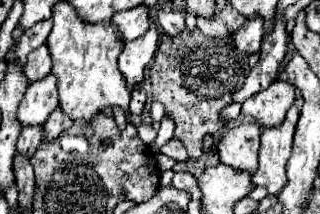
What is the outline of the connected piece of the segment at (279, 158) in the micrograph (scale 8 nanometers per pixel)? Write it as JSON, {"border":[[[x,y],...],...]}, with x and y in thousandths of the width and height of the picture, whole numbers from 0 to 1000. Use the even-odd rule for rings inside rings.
{"border":[[[925,449],[919,486],[894,523],[888,579],[875,579],[869,598],[831,598],[813,636],[813,776],[800,813],[788,813],[788,850],[794,869],[831,869],[844,907],[863,907],[894,869],[894,757],[913,710],[913,654],[938,505],[944,449]]]}

